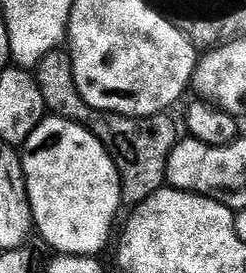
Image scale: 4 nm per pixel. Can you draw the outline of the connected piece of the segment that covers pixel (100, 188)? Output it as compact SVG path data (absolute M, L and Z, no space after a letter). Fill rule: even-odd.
M49 115L39 123L39 127L35 127L35 131L31 131L31 135L20 150L20 155L36 232L38 234L41 232L42 239L51 248L57 249L53 251L58 254L70 257L101 255L109 236L113 233L117 212L123 209L121 176L112 155L105 150L105 144L77 121Z

